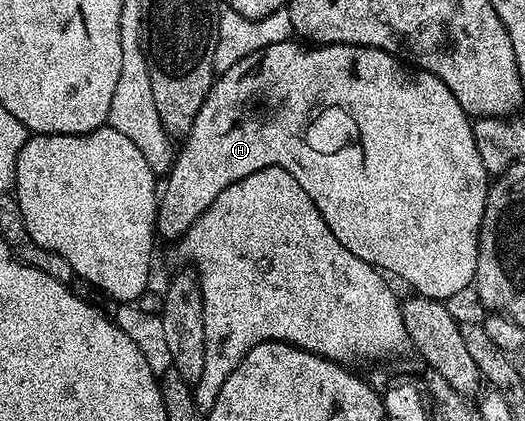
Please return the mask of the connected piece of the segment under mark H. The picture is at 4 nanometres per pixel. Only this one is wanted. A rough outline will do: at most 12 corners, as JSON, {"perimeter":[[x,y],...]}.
{"perimeter":[[289,39],[216,75],[155,210],[257,170],[451,302],[489,173],[441,78]]}

